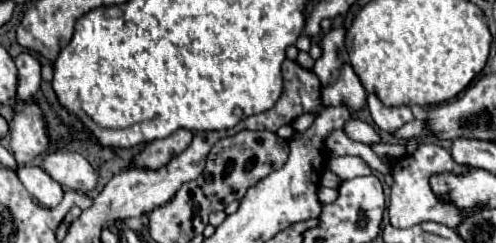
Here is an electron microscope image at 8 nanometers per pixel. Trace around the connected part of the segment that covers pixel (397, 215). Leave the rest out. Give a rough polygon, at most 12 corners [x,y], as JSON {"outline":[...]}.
{"outline":[[424,143],[391,171],[393,227],[459,225],[461,211],[437,199],[431,175],[471,171],[441,145]]}

